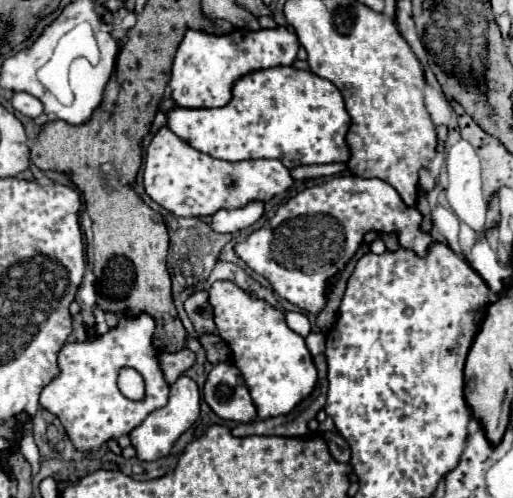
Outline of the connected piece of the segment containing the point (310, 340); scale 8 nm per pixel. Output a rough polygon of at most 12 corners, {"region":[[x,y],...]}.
{"region":[[309,334],[305,338],[313,356],[325,350],[323,334]]}

